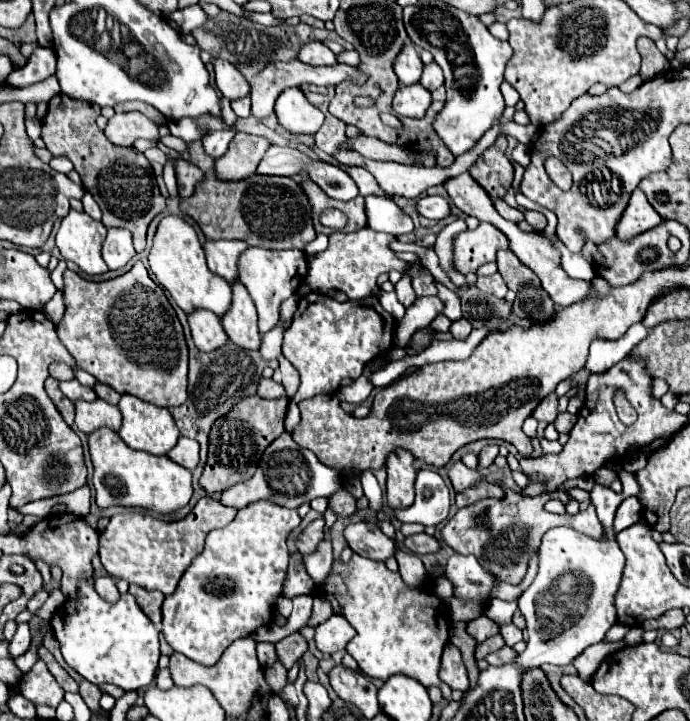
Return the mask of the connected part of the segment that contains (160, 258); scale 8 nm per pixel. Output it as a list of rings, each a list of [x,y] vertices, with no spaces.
[[[166,215],[160,221],[148,261],[150,261],[150,269],[156,275],[158,283],[172,295],[172,299],[178,303],[178,307],[184,309],[186,313],[194,311],[196,307],[206,307],[220,317],[230,307],[230,301],[232,301],[230,283],[226,283],[226,279],[214,275],[212,271],[208,271],[204,249],[198,241],[198,235],[196,235],[194,227],[190,223],[186,223],[182,217]]]

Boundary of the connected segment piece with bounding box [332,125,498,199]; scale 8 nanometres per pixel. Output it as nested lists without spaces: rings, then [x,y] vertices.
[[[494,125],[494,127],[482,137],[482,141],[480,141],[472,151],[460,155],[460,157],[456,159],[456,163],[452,163],[452,165],[446,167],[446,169],[442,169],[442,167],[422,167],[422,165],[402,165],[402,163],[382,163],[382,161],[366,159],[366,157],[362,157],[362,155],[356,153],[356,151],[338,151],[338,153],[334,153],[332,157],[334,157],[340,165],[346,165],[346,167],[362,167],[362,169],[370,171],[370,173],[376,177],[378,185],[380,185],[386,193],[390,193],[390,195],[402,195],[402,197],[406,197],[406,199],[416,199],[416,197],[418,197],[420,193],[424,193],[428,187],[442,185],[446,179],[458,177],[460,173],[468,171],[468,169],[472,167],[472,163],[478,159],[478,155],[482,155],[482,151],[488,149],[488,147],[496,141],[496,135],[498,135],[498,125]]]

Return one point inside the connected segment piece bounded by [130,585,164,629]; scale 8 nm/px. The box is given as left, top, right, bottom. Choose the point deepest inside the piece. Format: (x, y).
(150, 601)

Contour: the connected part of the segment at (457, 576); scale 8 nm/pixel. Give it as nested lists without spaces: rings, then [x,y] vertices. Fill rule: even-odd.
[[[454,553],[446,563],[446,575],[452,581],[454,595],[464,601],[474,599],[480,603],[488,603],[490,589],[500,583],[494,575],[482,569],[474,555],[464,557]]]

